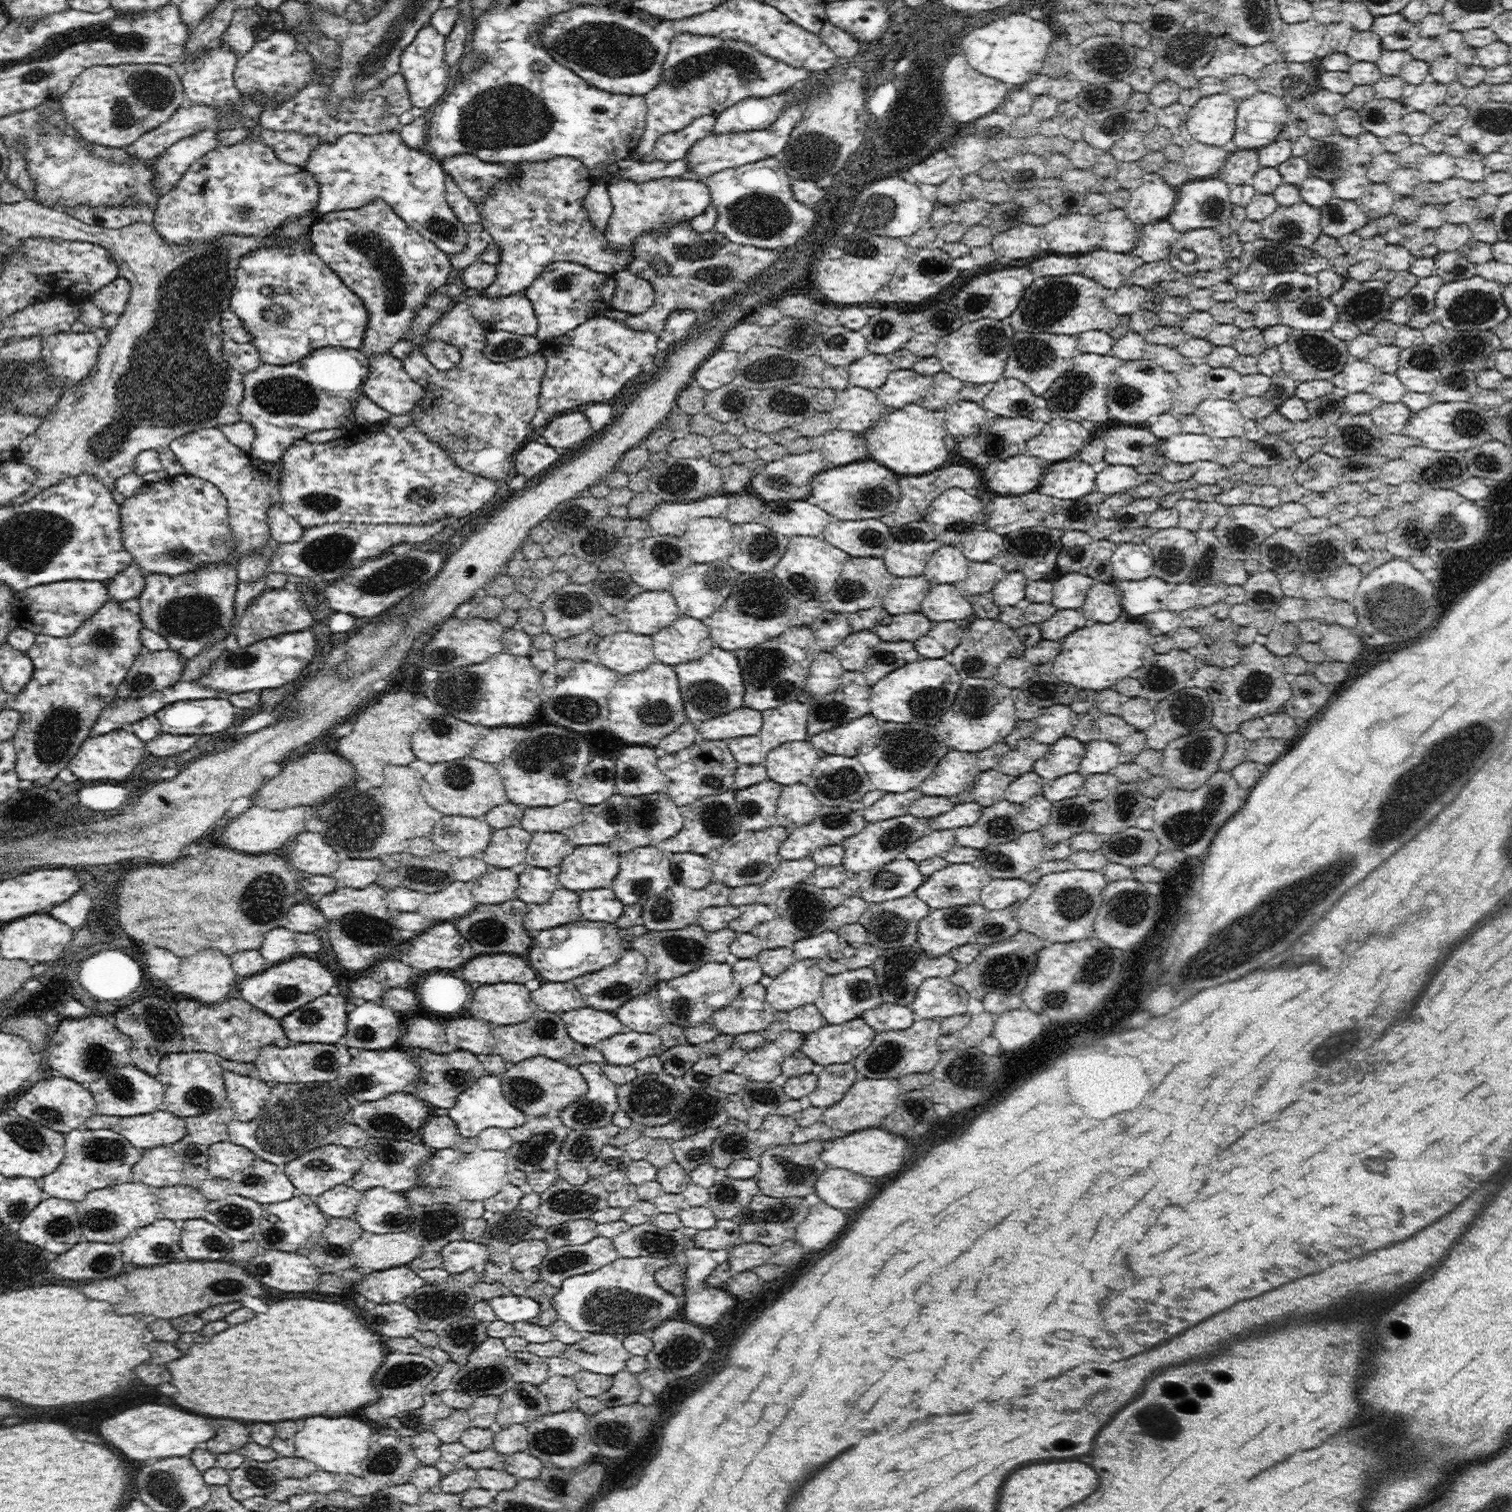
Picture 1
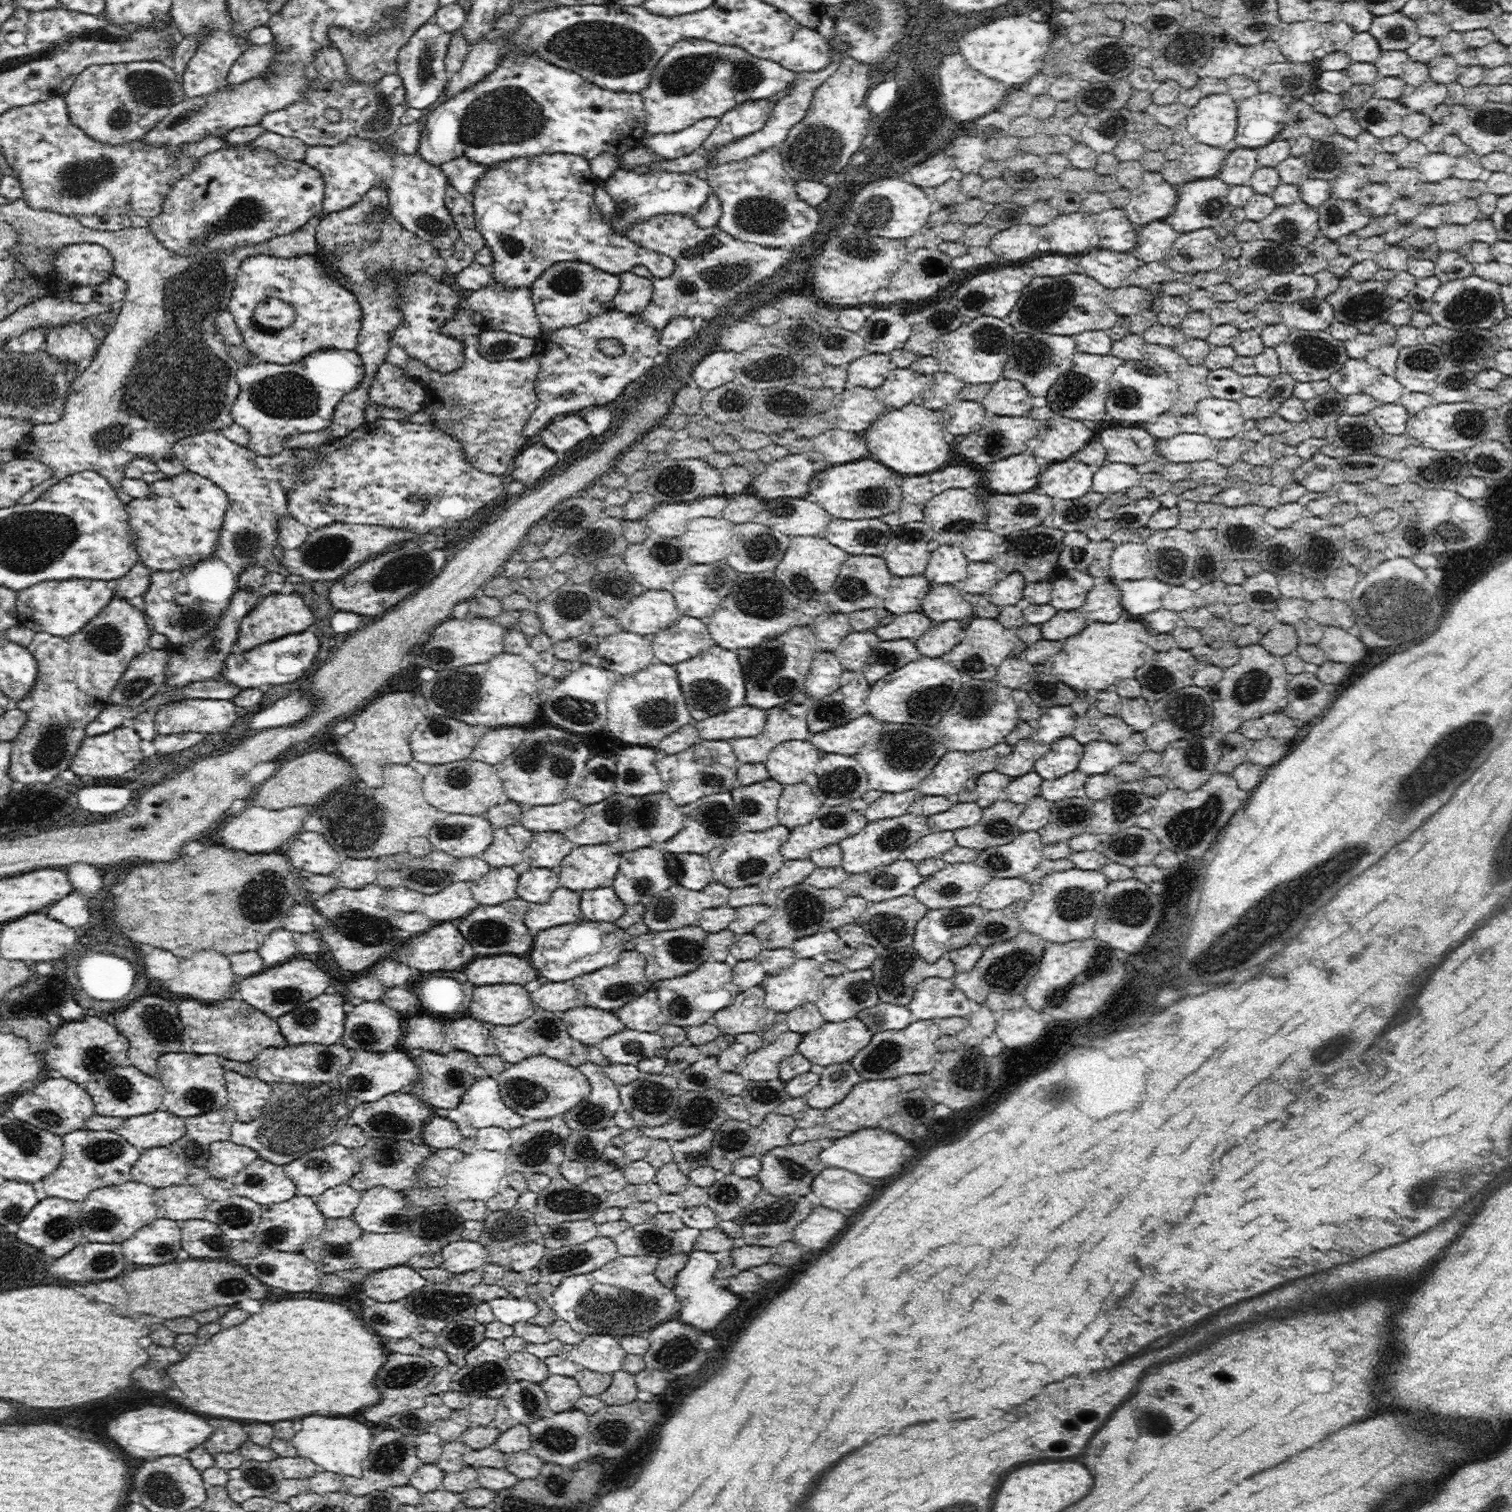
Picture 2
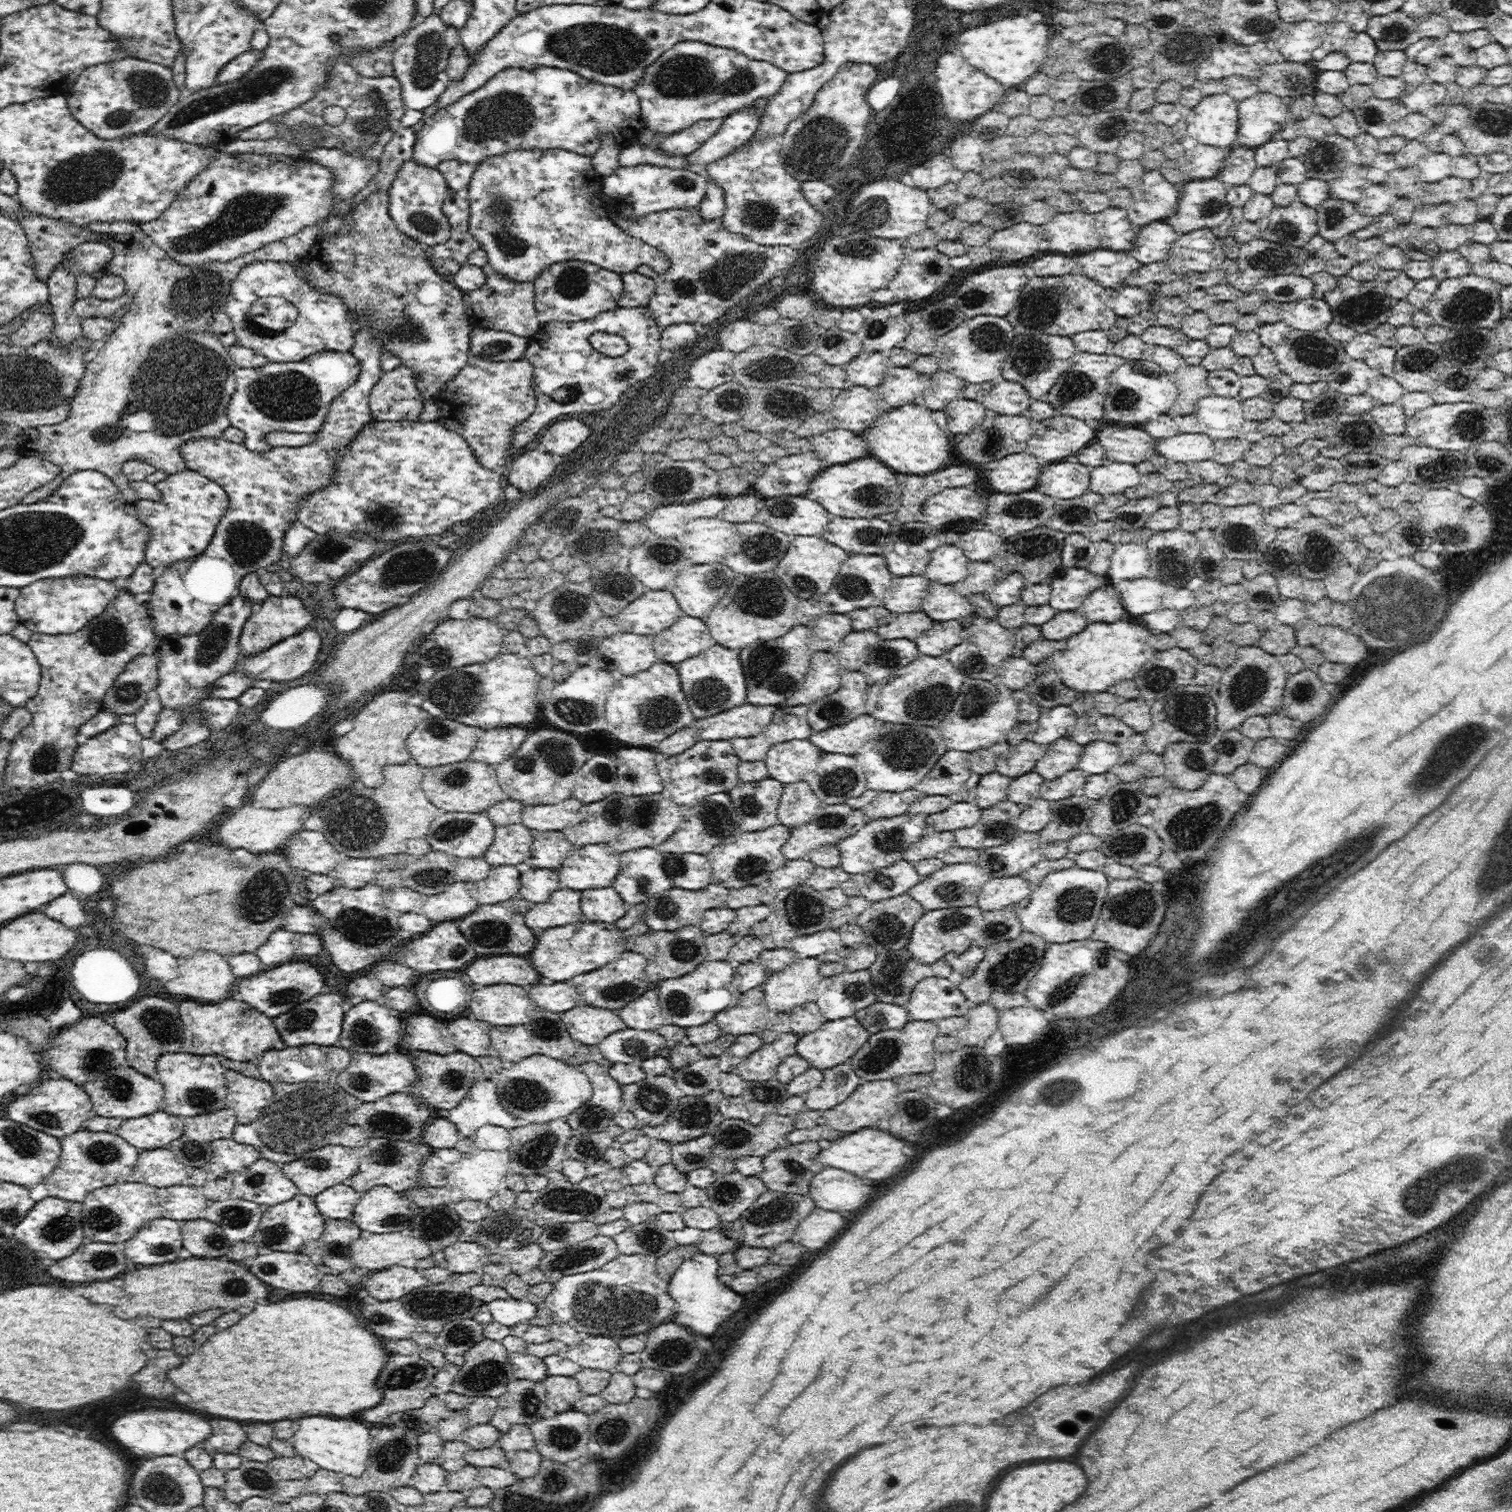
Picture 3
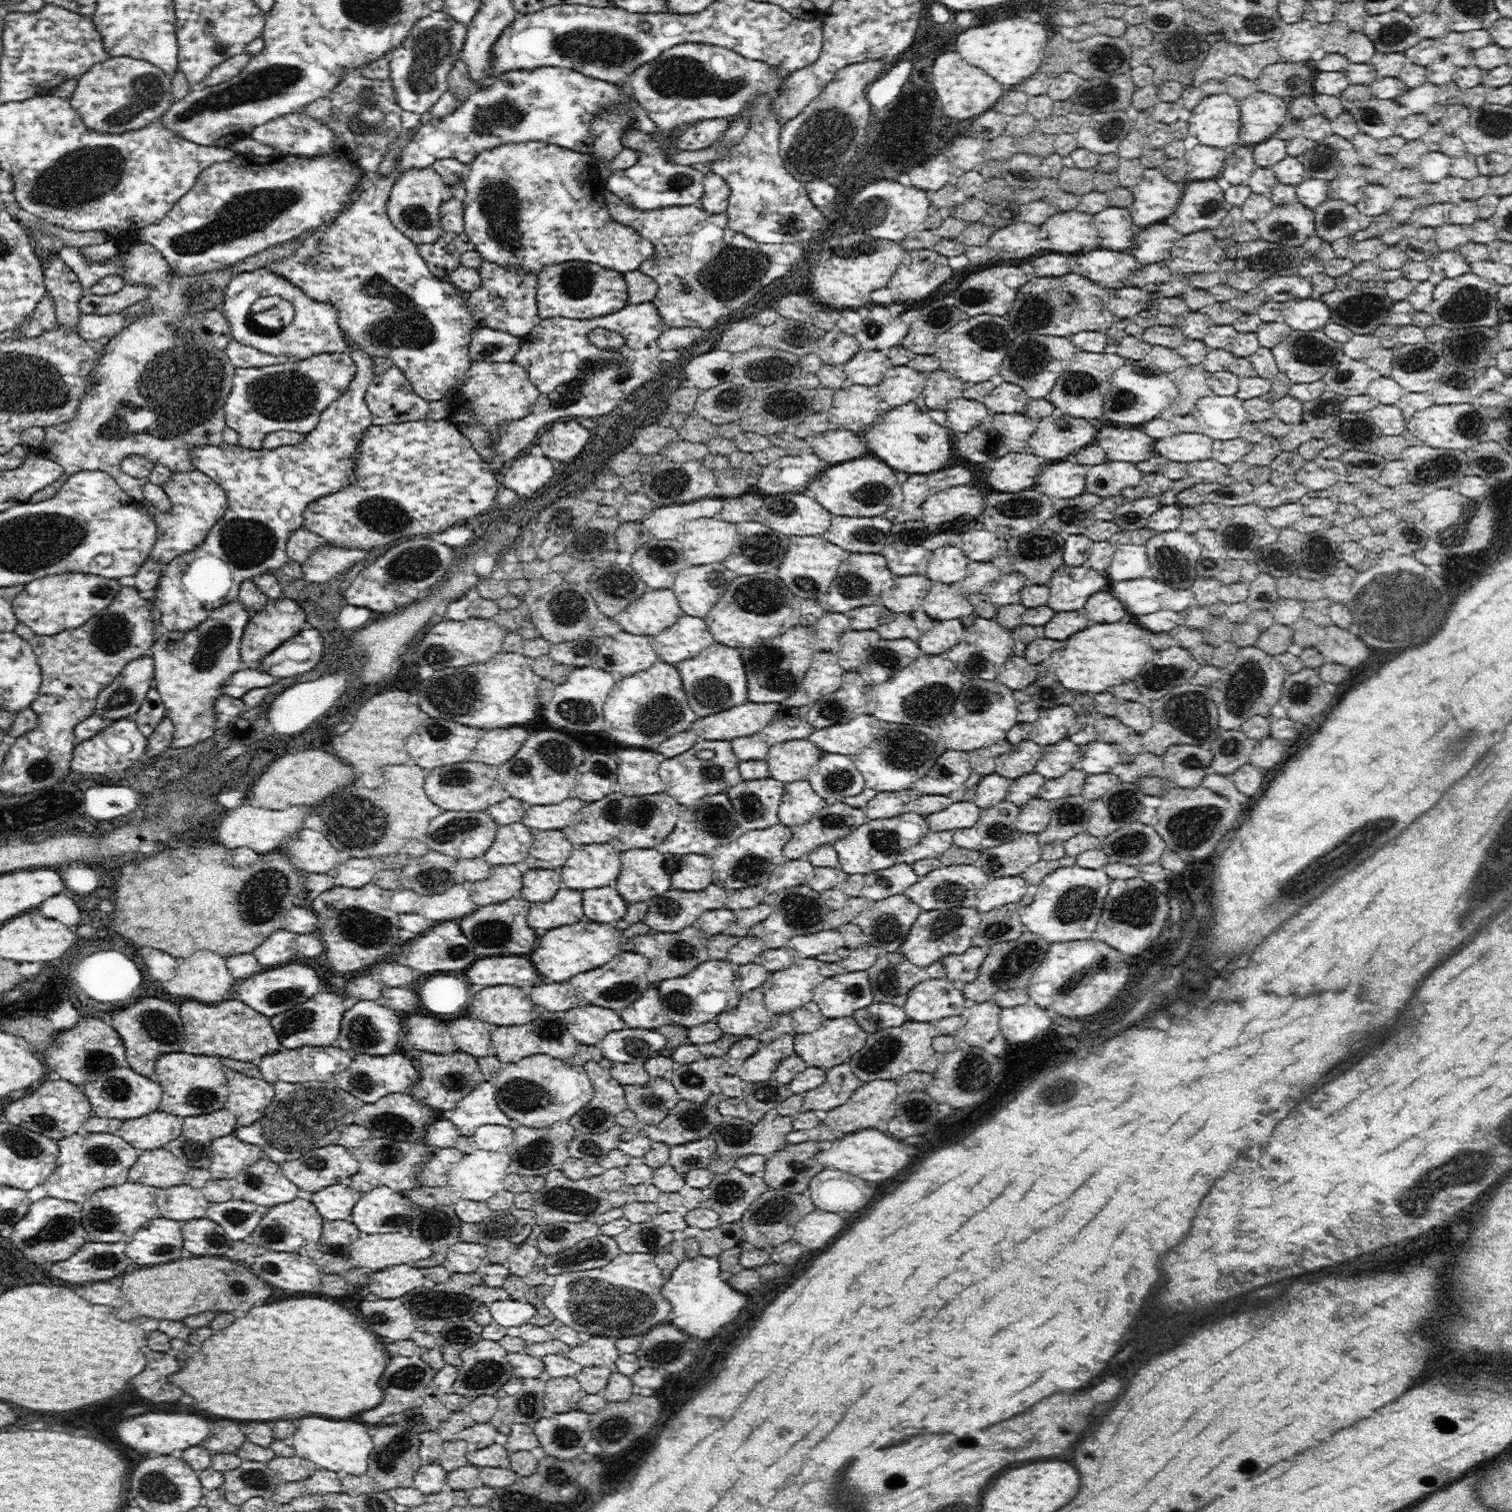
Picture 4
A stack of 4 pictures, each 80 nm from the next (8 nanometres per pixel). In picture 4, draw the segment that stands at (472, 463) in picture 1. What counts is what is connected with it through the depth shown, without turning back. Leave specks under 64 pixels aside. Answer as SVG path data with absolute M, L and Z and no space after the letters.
M472 361L461 382L463 385L449 404L446 418L449 420L450 416L460 412L460 408L470 408L473 425L462 426L459 431L472 441L479 455L486 462L490 462L490 458L494 456L494 451L490 449L490 442L492 442L492 436L499 431L500 424L528 416L534 410L539 390L530 382L526 368L514 361L503 363Z

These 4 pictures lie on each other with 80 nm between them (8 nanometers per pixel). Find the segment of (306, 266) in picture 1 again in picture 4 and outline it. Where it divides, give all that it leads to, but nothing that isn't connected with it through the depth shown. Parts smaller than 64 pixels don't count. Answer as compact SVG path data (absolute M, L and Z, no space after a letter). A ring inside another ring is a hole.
M266 267L241 272L235 276L228 283L220 309L230 325L234 340L272 356L291 356L294 360L299 361L317 354L341 353L347 350L344 331L338 324L338 310L326 302L310 299L302 289L298 289L288 279L284 279L282 275L278 275ZM268 295L278 295L288 299L292 304L294 320L290 326L270 330L268 327L252 324L249 311L255 297Z

